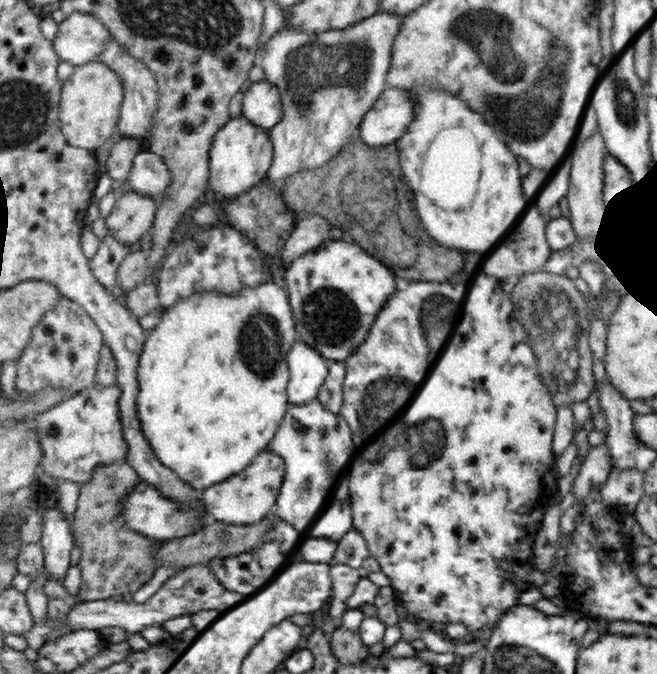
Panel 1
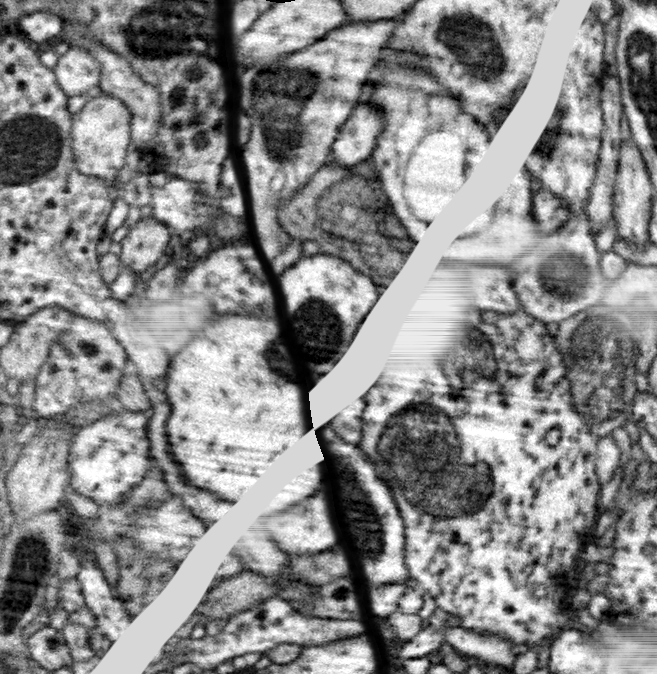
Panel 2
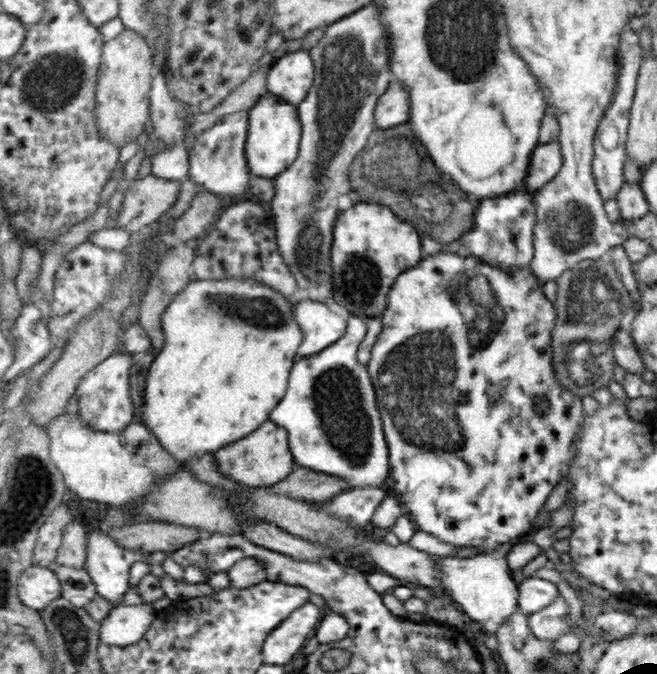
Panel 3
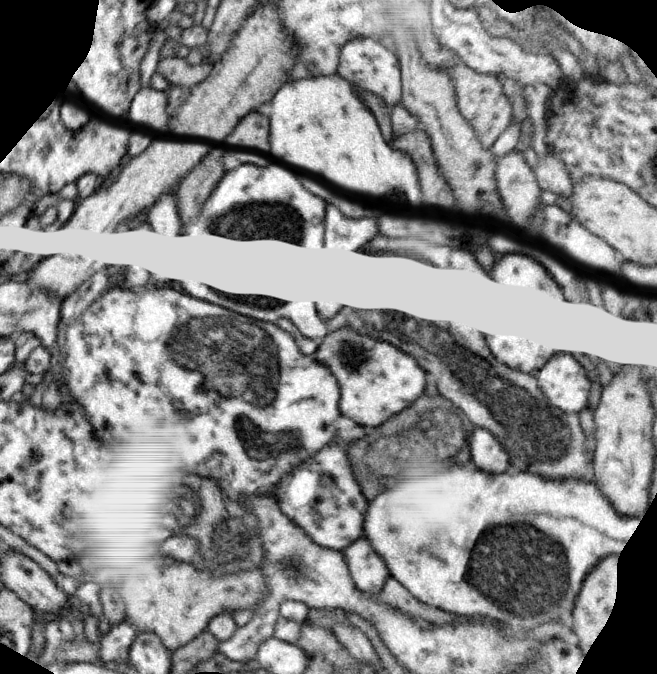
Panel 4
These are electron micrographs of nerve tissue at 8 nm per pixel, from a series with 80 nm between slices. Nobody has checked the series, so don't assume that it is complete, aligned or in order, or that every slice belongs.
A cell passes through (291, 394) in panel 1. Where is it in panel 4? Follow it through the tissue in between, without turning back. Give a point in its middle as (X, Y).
(343, 237)

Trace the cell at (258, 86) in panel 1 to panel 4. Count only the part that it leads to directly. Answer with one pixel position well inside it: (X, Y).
(563, 384)

